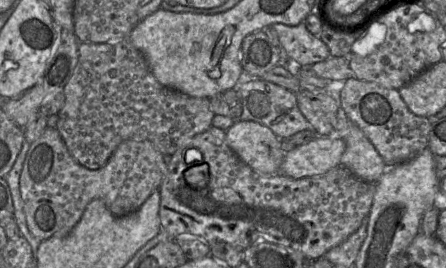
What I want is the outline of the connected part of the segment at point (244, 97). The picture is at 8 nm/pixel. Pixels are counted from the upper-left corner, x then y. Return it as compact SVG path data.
M246 73L241 74L235 84L239 99L243 105L243 111L239 119L215 115L212 126L224 131L228 130L236 121L255 121L271 129L280 139L289 139L294 134L303 130L312 129L311 123L306 119L298 106L297 94L275 83L261 78L251 78Z

